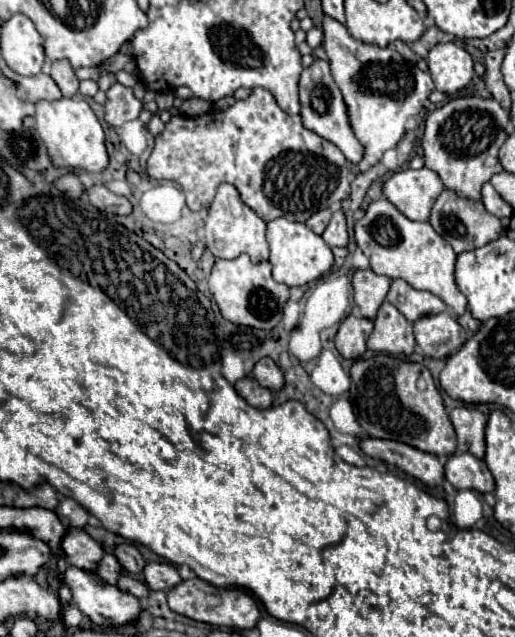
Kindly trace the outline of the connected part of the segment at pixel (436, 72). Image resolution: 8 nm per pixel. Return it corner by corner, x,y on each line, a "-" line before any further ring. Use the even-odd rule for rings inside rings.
453,41
437,43
427,55
427,65
435,87
443,93
455,93
473,79
471,55

